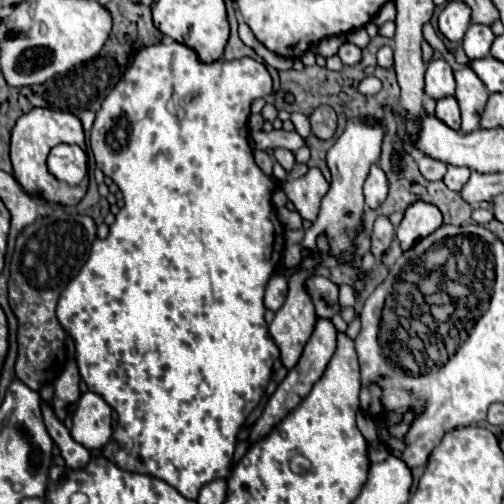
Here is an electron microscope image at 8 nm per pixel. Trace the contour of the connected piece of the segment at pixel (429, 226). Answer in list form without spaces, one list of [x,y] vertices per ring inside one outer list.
[[[425,202],[411,204],[405,212],[403,222],[399,224],[397,240],[403,250],[409,250],[413,248],[413,244],[417,244],[417,240],[423,240],[425,236],[433,234],[441,224],[443,224],[441,212],[433,208],[433,204]]]

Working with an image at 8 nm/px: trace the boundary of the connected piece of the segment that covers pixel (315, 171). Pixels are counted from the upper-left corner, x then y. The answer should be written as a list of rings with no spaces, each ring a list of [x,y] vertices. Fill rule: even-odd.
[[[309,168],[309,172],[301,178],[287,178],[283,184],[283,192],[295,204],[297,212],[305,220],[315,220],[321,198],[327,194],[329,182],[323,178],[319,168]]]

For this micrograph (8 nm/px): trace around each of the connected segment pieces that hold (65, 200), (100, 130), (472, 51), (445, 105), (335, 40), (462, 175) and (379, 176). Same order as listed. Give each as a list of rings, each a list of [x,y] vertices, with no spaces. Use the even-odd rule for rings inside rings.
[[[33,108],[31,112],[23,114],[13,132],[11,132],[11,162],[13,162],[13,174],[17,182],[29,192],[35,194],[39,192],[45,202],[55,202],[55,204],[77,204],[85,192],[87,192],[88,176],[86,176],[79,186],[69,186],[67,182],[57,180],[49,168],[47,168],[47,156],[49,150],[57,144],[77,144],[85,146],[85,134],[81,128],[79,118],[75,118],[69,112],[57,112],[49,108]]]
[[[161,42],[155,46],[147,46],[135,54],[131,68],[121,78],[121,82],[111,90],[111,94],[101,104],[97,112],[97,120],[91,130],[91,150],[97,162],[97,168],[103,170],[123,192],[125,206],[119,210],[115,222],[109,228],[109,236],[105,240],[95,240],[91,246],[89,260],[81,268],[81,272],[67,284],[57,302],[57,320],[73,338],[77,348],[77,368],[79,376],[85,380],[91,392],[97,392],[115,412],[117,412],[117,428],[113,432],[113,440],[101,450],[101,456],[117,464],[121,470],[149,474],[159,480],[171,484],[179,494],[189,500],[197,500],[199,490],[217,480],[225,478],[231,468],[237,432],[259,404],[267,382],[271,380],[273,362],[279,358],[279,348],[269,336],[267,322],[263,318],[263,292],[265,286],[275,272],[275,264],[281,262],[285,228],[279,222],[271,196],[277,188],[273,176],[267,176],[253,160],[253,150],[249,146],[249,114],[251,102],[255,98],[265,98],[273,90],[273,80],[267,68],[253,58],[239,60],[215,60],[205,64],[197,60],[197,52],[179,42]]]
[[[471,24],[461,40],[461,46],[463,46],[465,54],[469,56],[469,60],[477,60],[477,58],[489,56],[489,48],[491,48],[493,40],[495,40],[495,36],[489,26]]]
[[[447,96],[447,98],[441,98],[437,100],[437,108],[435,108],[435,116],[445,122],[449,128],[453,130],[459,130],[461,126],[461,116],[459,116],[459,104],[453,96]]]
[[[331,36],[331,38],[325,38],[325,40],[321,40],[319,42],[319,50],[317,50],[317,54],[319,56],[323,56],[323,58],[329,58],[329,56],[335,56],[337,54],[337,50],[339,50],[339,46],[341,44],[345,44],[345,36]]]
[[[447,164],[447,174],[443,176],[447,188],[459,192],[467,180],[469,180],[469,168],[457,168],[453,164]]]
[[[373,164],[373,168],[369,170],[369,176],[363,186],[363,194],[365,194],[365,204],[369,208],[379,208],[389,194],[387,174],[377,164]]]

